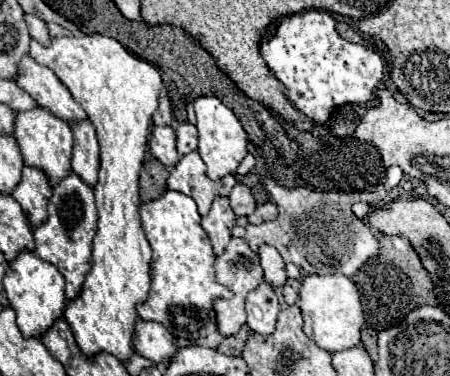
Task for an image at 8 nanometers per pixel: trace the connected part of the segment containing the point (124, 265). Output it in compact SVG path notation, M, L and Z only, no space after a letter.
M89 34L81 38L53 38L49 48L31 40L29 56L51 68L83 106L97 130L101 168L95 184L99 230L93 238L93 268L77 298L67 300L63 318L69 322L83 354L109 352L127 360L133 352L131 334L137 320L135 304L147 300L151 246L139 218L139 170L147 150L151 116L163 88L159 70L127 52L115 38Z

